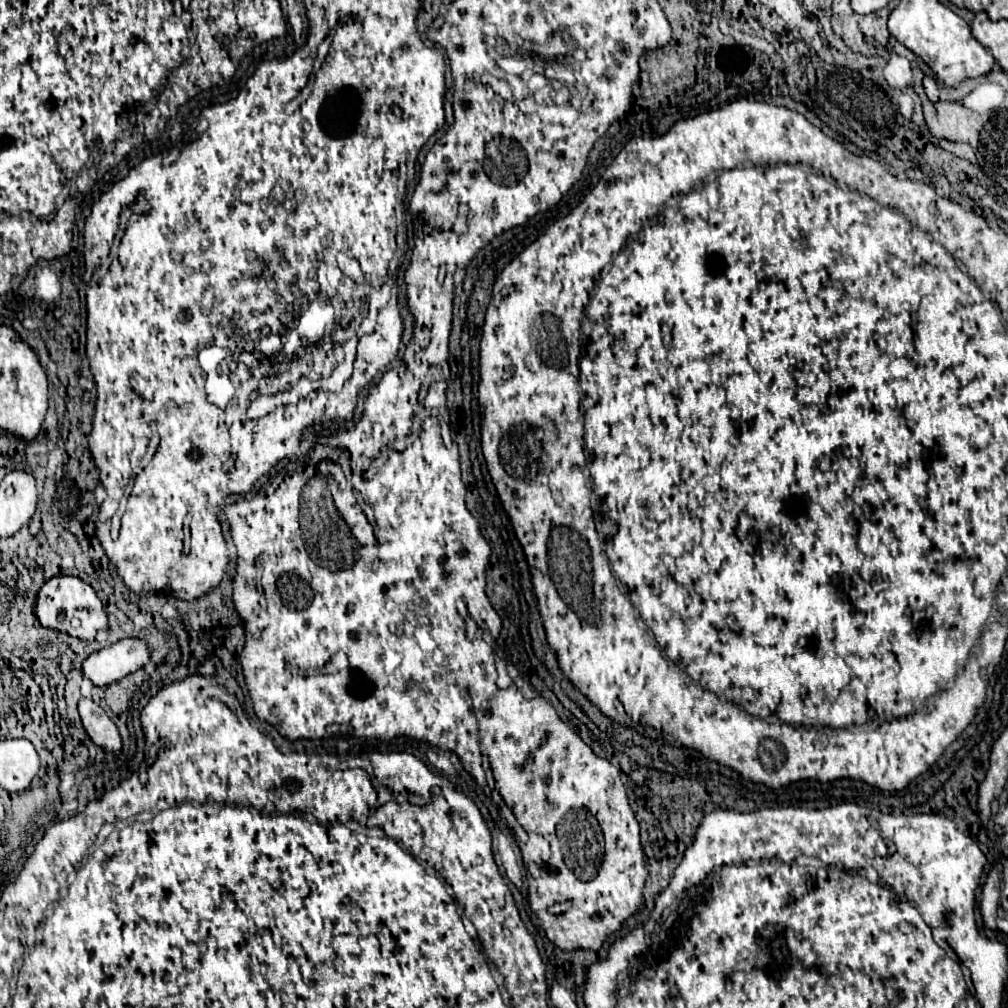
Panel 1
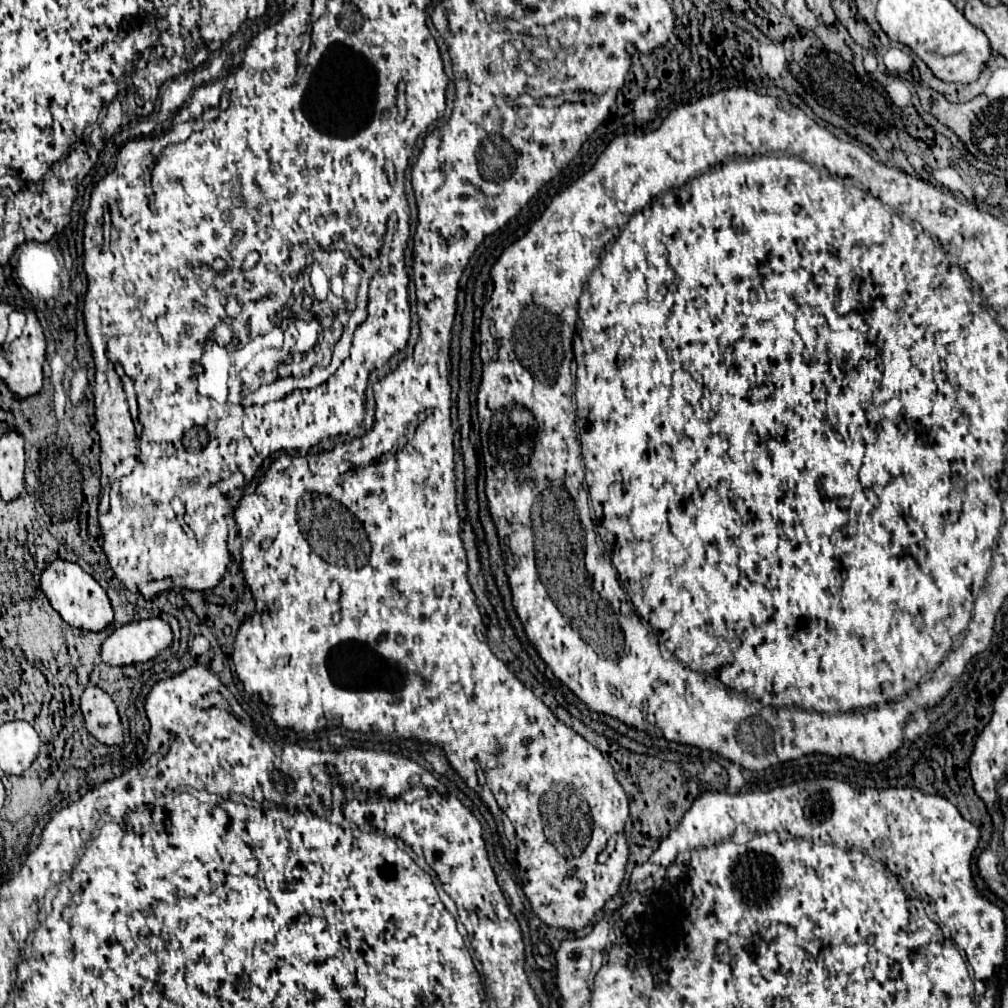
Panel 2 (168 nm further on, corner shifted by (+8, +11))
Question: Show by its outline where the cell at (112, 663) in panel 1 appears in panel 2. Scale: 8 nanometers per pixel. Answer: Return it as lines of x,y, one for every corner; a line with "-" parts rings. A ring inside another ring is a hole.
142,619
114,629
102,643
100,657
106,665
124,667
156,657
172,643
170,625
162,619

